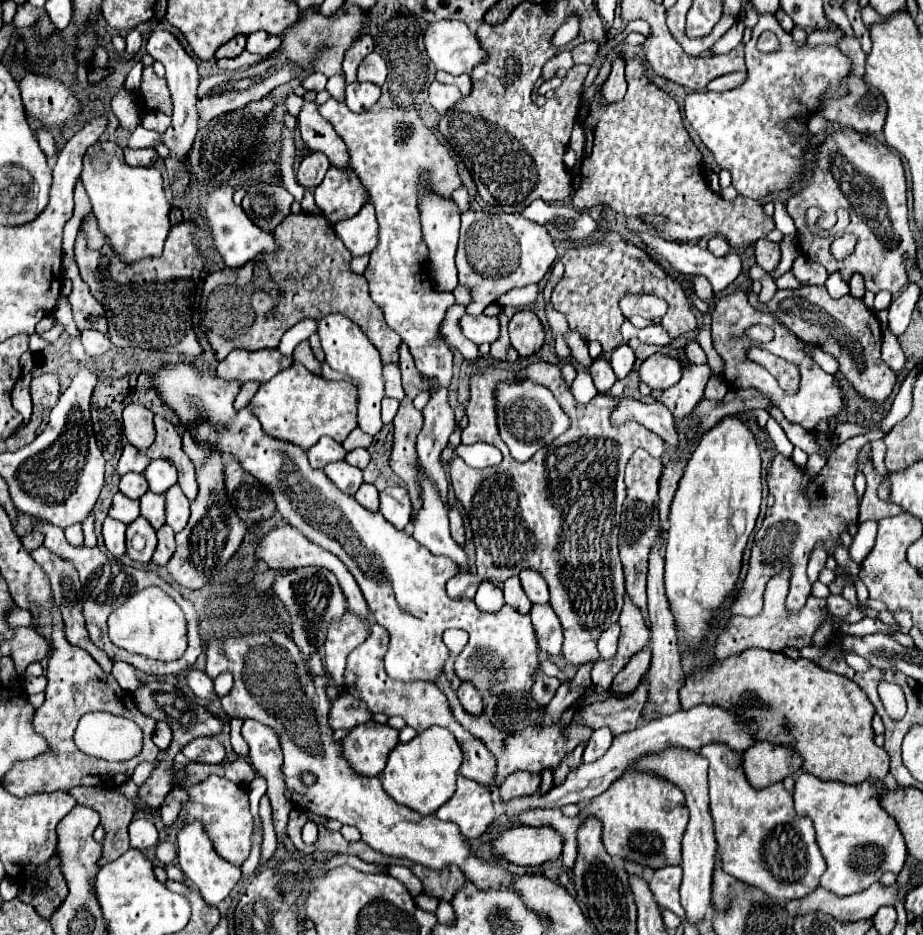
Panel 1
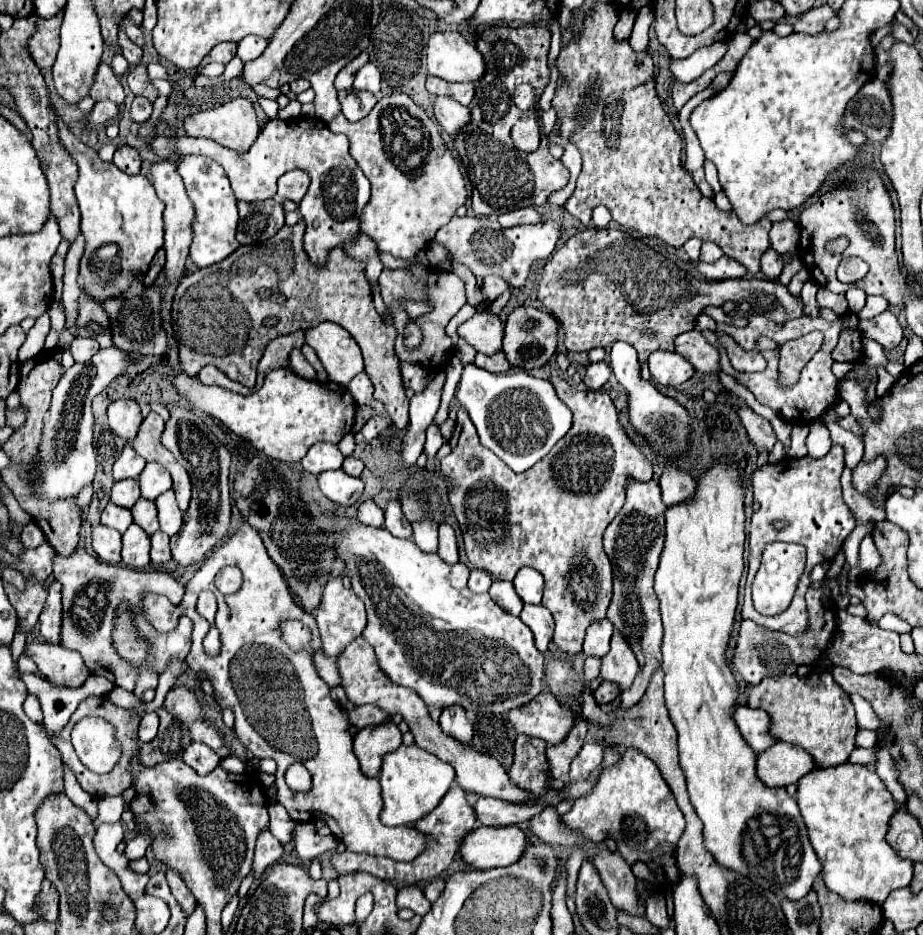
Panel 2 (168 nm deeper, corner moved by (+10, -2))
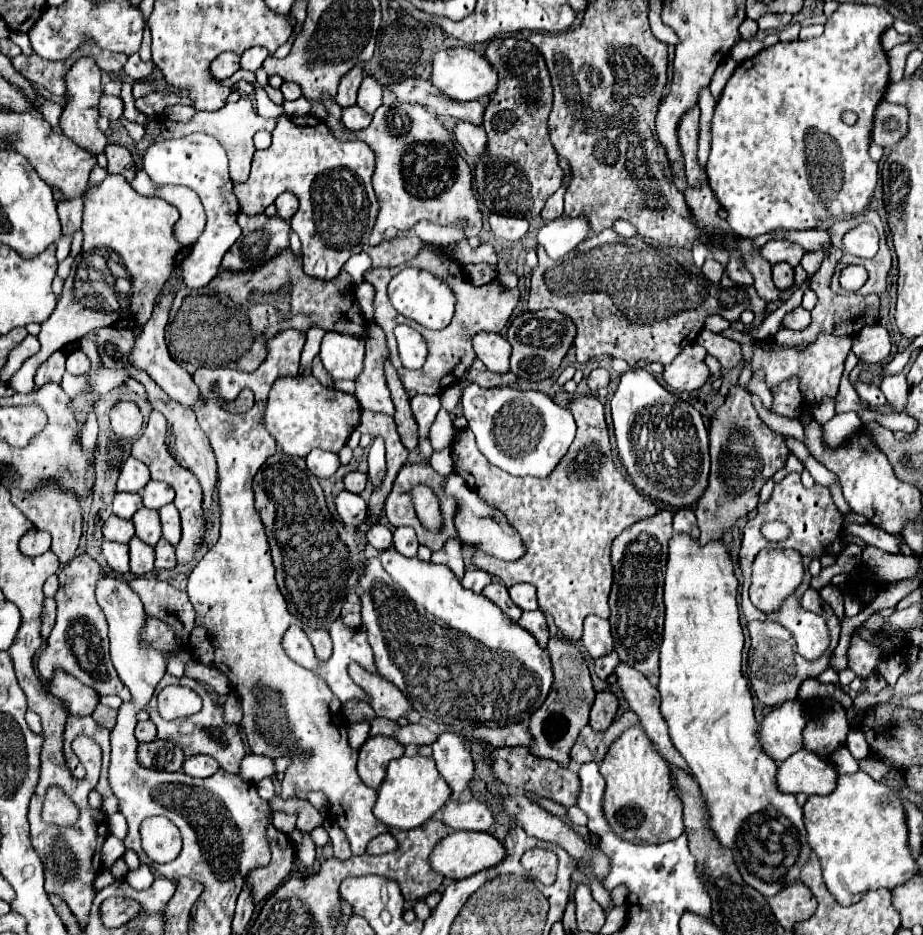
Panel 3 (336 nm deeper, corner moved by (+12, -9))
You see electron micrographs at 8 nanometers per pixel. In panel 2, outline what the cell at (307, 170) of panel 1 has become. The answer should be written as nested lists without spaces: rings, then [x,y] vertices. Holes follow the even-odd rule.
[[[295,169],[295,171],[291,171],[291,173],[285,173],[285,175],[277,181],[277,185],[279,185],[277,195],[279,195],[281,199],[291,199],[291,201],[299,203],[299,201],[303,199],[303,195],[307,193],[309,175],[303,173],[303,171],[299,171],[299,169]]]

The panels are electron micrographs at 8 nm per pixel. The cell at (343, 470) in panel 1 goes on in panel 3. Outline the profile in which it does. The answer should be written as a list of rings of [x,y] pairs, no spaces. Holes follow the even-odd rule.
[[[341,490],[339,494],[335,494],[335,508],[337,508],[337,514],[341,516],[343,524],[355,526],[365,518],[367,504],[359,494]]]

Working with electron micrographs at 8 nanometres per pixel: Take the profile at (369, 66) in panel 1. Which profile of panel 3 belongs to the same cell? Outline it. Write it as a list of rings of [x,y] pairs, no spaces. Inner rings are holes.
[[[365,76],[363,82],[361,82],[361,86],[359,86],[357,104],[359,104],[365,112],[373,114],[373,112],[381,106],[381,96],[383,96],[383,88],[381,88],[381,84],[377,82],[377,78]]]

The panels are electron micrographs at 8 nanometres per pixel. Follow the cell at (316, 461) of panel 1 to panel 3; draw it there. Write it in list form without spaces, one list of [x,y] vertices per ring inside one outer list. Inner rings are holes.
[[[311,450],[309,456],[307,456],[307,468],[317,476],[317,478],[331,478],[337,468],[341,466],[337,454],[333,452],[327,452],[327,450]]]

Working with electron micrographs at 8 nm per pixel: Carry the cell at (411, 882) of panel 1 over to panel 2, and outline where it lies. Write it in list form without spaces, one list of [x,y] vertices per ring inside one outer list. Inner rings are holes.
[[[407,885],[407,887],[399,889],[399,893],[397,893],[397,907],[399,907],[399,909],[407,907],[407,909],[415,911],[417,915],[425,915],[425,913],[431,909],[431,903],[429,903],[427,897],[423,895],[421,887],[417,887],[417,885]]]

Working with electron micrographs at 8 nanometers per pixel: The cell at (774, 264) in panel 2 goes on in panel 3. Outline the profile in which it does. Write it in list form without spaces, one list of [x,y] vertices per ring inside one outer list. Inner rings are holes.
[[[779,262],[777,266],[773,266],[771,276],[773,276],[773,284],[779,290],[787,290],[789,286],[793,286],[793,268],[785,262]]]

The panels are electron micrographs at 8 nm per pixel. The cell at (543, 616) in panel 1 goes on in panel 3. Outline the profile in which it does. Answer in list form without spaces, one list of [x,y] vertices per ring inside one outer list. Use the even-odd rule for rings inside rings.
[[[541,610],[535,612],[523,612],[523,616],[519,618],[519,624],[531,632],[535,636],[535,640],[539,642],[541,648],[547,646],[549,640],[549,630],[547,630],[547,622],[545,622],[545,614]]]

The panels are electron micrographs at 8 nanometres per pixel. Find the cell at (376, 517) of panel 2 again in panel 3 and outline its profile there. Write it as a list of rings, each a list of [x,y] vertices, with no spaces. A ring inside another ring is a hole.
[[[375,522],[369,530],[367,530],[367,542],[377,548],[377,550],[385,550],[385,548],[391,548],[393,546],[393,536],[391,536],[391,530],[381,524],[381,522]]]

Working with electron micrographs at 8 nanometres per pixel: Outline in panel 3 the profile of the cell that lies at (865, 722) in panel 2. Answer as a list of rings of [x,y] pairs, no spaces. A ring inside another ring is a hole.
[[[831,665],[822,674],[820,674],[817,679],[825,684],[834,684],[840,687],[845,693],[848,693],[850,688],[848,686],[843,686],[839,682],[838,672],[836,672]]]

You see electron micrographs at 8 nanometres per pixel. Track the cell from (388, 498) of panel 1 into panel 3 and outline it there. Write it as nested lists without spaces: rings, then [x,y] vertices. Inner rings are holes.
[[[401,526],[401,528],[395,528],[393,530],[393,546],[397,552],[401,552],[403,556],[417,556],[417,538],[415,538],[415,532],[413,528],[407,528],[407,526]]]

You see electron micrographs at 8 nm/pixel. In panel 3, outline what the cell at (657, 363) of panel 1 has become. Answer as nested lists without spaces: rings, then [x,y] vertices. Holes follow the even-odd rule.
[[[689,344],[681,354],[663,368],[663,382],[677,392],[693,392],[705,384],[709,378],[709,368],[705,364],[705,348],[699,344]]]

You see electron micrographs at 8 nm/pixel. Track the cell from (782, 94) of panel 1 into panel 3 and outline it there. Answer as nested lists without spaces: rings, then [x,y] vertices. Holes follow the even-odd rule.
[[[839,4],[839,8],[833,12],[831,18],[825,22],[825,32],[819,38],[811,40],[793,40],[793,42],[777,42],[771,48],[761,50],[757,56],[741,62],[733,76],[727,82],[727,90],[721,94],[717,106],[715,106],[715,120],[711,120],[711,154],[707,160],[707,176],[709,186],[715,192],[721,206],[727,210],[727,224],[731,230],[741,238],[755,238],[759,234],[765,234],[775,228],[783,230],[809,230],[817,228],[819,222],[827,218],[849,218],[865,210],[865,206],[871,202],[875,184],[877,184],[877,164],[869,158],[867,148],[871,142],[871,124],[873,124],[873,112],[879,100],[885,94],[887,82],[889,82],[889,64],[887,54],[881,48],[881,34],[891,28],[895,18],[877,6],[863,6],[863,4]],[[843,112],[855,112],[859,118],[853,126],[847,126],[841,120]]]

